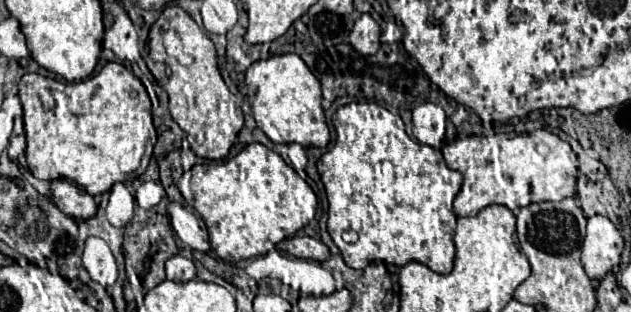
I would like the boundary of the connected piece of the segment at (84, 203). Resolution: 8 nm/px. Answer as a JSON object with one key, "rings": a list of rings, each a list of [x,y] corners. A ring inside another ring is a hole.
{"rings":[[[60,178],[60,180],[52,180],[50,182],[50,192],[52,192],[52,200],[54,204],[70,218],[90,218],[96,214],[96,202],[94,198],[78,188],[74,182]]]}

